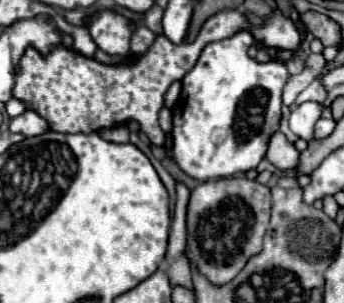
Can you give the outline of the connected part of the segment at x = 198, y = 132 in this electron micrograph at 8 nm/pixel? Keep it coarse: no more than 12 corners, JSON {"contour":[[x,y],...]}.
{"contour":[[246,28],[182,78],[172,156],[194,180],[256,168],[284,64]]}

